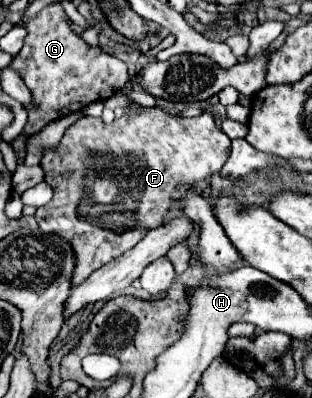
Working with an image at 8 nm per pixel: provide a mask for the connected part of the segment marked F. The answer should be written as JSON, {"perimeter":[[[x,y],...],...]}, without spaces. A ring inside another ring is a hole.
{"perimeter":[[[151,106],[141,108],[137,114],[125,114],[111,124],[91,116],[77,120],[65,132],[57,148],[47,148],[41,154],[41,168],[45,172],[45,182],[53,188],[53,200],[35,212],[35,220],[43,232],[55,232],[75,248],[77,268],[73,272],[73,288],[85,282],[87,276],[103,264],[133,248],[149,228],[161,226],[165,212],[169,212],[173,204],[171,192],[175,186],[181,182],[195,186],[199,180],[219,172],[229,152],[229,136],[207,112],[197,118],[179,118],[163,108]]]}

